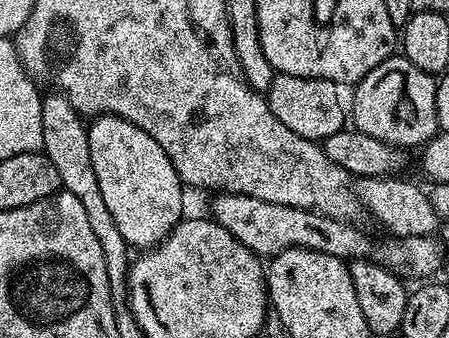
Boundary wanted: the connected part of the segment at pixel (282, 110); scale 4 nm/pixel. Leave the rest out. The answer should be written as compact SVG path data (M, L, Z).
M295 74L274 75L267 93L271 106L271 114L287 126L287 130L295 130L308 140L323 142L331 138L331 134L341 131L347 124L347 104L341 101L342 89L323 78L303 78Z

